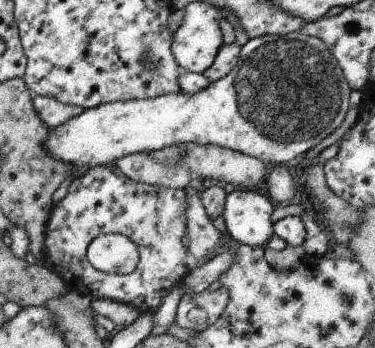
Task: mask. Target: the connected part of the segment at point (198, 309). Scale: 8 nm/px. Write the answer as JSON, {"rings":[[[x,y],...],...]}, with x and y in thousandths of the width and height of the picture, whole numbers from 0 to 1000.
{"rings":[[[600,822],[576,836],[499,839],[483,851],[467,928],[539,954],[589,911],[611,862],[613,842]]]}

